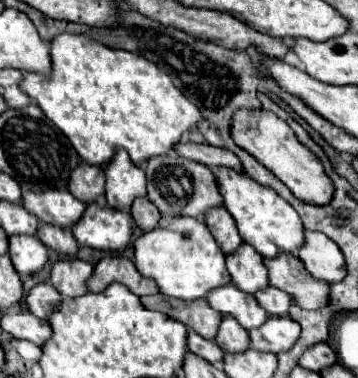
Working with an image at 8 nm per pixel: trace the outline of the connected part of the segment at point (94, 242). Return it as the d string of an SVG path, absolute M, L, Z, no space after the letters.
M92 202L72 232L82 246L120 254L128 248L134 236L132 214L128 210L100 208Z

